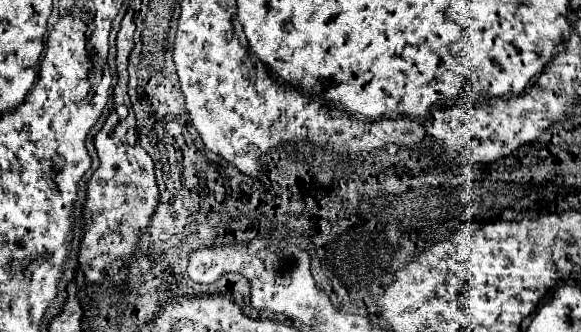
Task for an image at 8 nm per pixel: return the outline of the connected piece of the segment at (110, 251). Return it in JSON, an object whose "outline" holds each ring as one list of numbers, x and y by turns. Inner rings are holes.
{"outline":[[123,19,123,25,117,33,117,85,113,89,113,111,105,119,101,131,93,137,99,169,91,175,87,183,87,197,83,203,83,239,79,249,79,271,85,275,89,285,101,283,123,283,127,261,133,255,133,247,139,239,141,227,149,225,149,217,157,209,159,191,153,175,153,159,137,141,135,115,131,111,127,95,127,59,133,49,133,31,135,25,131,19],[127,105,129,115,119,119,115,107]]}

